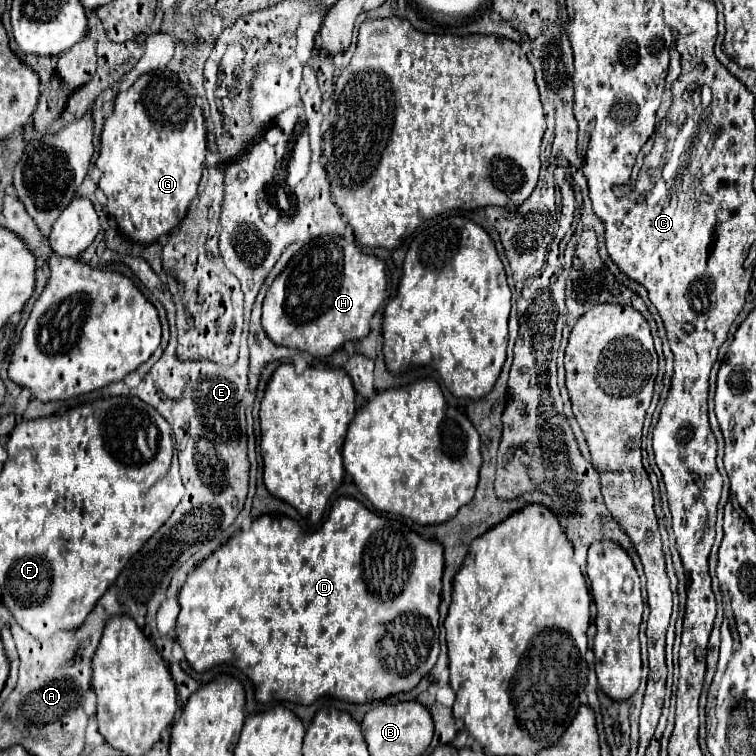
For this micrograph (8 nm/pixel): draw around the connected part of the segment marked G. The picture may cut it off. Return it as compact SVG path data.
M165 69L165 71L151 71L151 73L145 73L141 75L129 89L125 91L119 91L117 99L115 99L115 105L113 105L113 113L111 117L105 121L105 127L103 127L103 133L101 133L101 149L99 149L99 157L95 161L97 169L101 171L101 179L99 179L99 189L105 193L107 197L107 213L115 219L119 231L129 237L131 241L135 243L143 243L143 245L149 245L149 243L155 243L159 237L163 235L169 235L179 223L181 219L185 217L191 201L195 199L197 195L197 187L199 187L199 179L203 175L203 165L205 165L205 135L207 135L207 127L205 127L205 119L203 119L203 111L201 107L197 105L195 97L191 95L191 87L187 81L181 81L179 75L175 75L173 71Z

